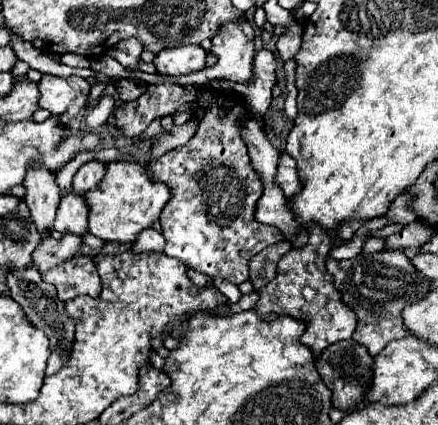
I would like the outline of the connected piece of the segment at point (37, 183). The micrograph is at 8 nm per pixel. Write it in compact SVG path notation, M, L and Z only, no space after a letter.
M30 168L30 172L26 172L26 184L22 186L26 188L24 202L30 208L32 220L40 236L46 236L46 230L52 228L60 202L60 188L56 178L54 174L46 172L46 168Z

